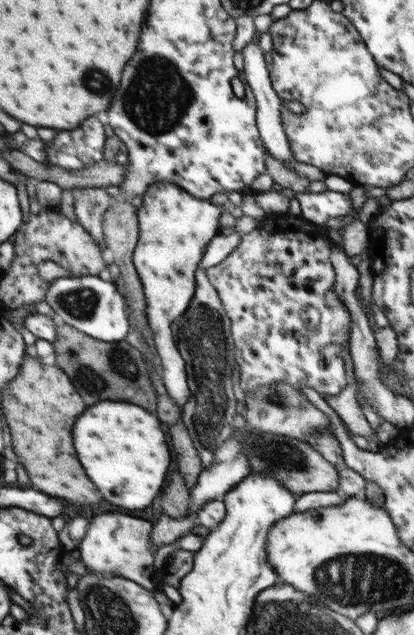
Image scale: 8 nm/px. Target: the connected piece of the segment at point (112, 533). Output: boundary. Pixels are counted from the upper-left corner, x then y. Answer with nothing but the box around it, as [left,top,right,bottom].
[79,513,155,590]

